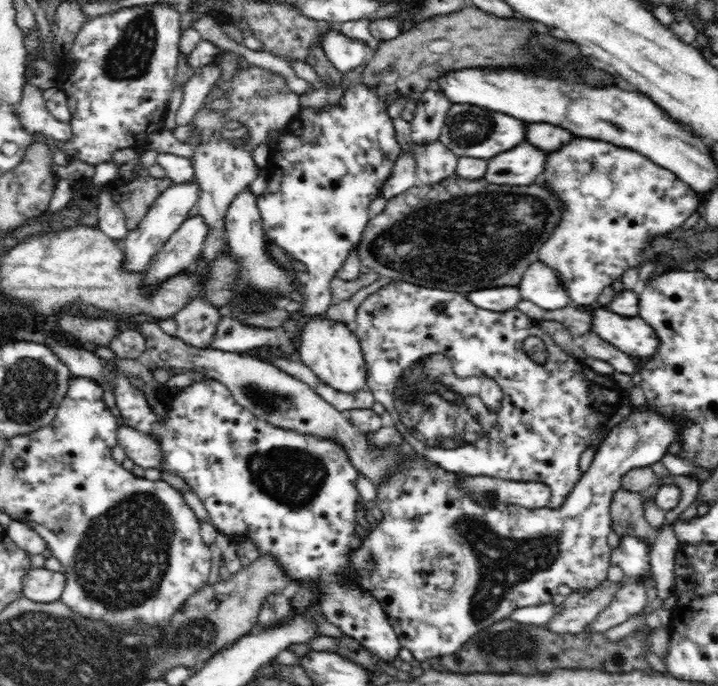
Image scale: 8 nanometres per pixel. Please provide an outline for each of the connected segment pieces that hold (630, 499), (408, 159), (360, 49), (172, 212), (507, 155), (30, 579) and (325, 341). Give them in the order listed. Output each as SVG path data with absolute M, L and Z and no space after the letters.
M617 490L610 502L612 529L619 537L632 536L643 540L651 548L657 542L659 530L650 526L644 516L639 493Z
M411 152L401 153L396 161L391 178L382 184L378 196L391 199L416 185L416 163Z
M337 29L323 37L321 48L330 63L342 74L366 63L373 52L366 42L348 38Z
M196 180L182 184L173 183L167 188L147 210L142 222L135 228L131 227L126 238L123 238L123 270L125 272L144 272L151 265L153 256L163 249L163 244L173 232L188 218L190 208L197 204L199 197L199 184Z
M524 141L518 146L507 151L502 151L500 154L495 154L487 160L488 170L484 174L484 181L494 184L510 184L510 186L528 186L540 180L546 168L545 158L547 153L535 146L532 146L529 141Z
M45 567L32 568L24 576L23 596L38 603L60 601L66 577L62 571L51 572Z
M314 316L303 326L297 350L300 360L332 389L354 394L366 386L367 368L359 338L342 322Z

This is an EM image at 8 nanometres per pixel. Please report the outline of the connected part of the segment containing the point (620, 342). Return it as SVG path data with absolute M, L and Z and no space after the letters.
M606 306L589 312L592 316L591 330L594 334L639 363L650 360L657 351L660 344L658 335L643 318L624 317L611 312Z

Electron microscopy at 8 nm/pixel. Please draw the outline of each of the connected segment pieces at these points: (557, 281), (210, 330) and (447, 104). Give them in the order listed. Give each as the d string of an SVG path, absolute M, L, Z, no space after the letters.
M543 262L527 266L521 280L517 288L523 300L529 300L544 310L564 309L572 305L558 272Z
M198 295L173 316L177 324L176 336L194 348L212 349L212 340L222 317L219 308Z
M428 88L416 99L416 112L410 121L411 140L425 145L439 140L443 122L453 103L438 88Z

